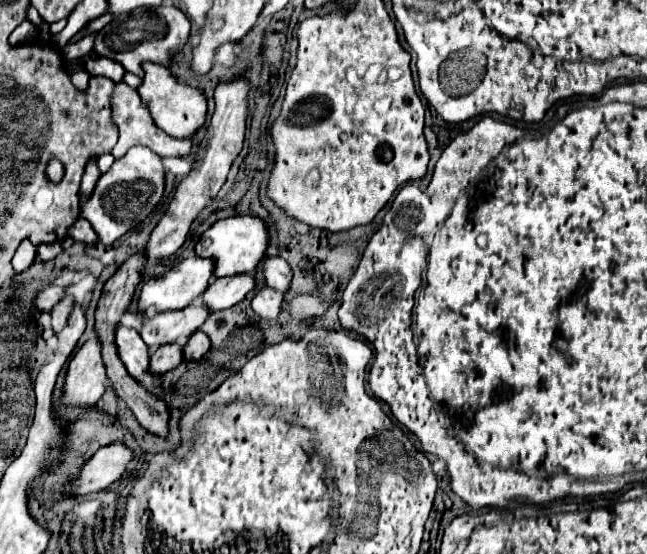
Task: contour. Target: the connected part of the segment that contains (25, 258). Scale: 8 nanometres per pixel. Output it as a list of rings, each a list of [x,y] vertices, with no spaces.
[[[23,240],[13,256],[13,268],[17,272],[23,272],[31,266],[31,262],[35,260],[35,246],[29,242],[29,240]]]

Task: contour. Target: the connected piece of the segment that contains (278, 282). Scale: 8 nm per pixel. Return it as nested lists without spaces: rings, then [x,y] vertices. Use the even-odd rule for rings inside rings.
[[[275,256],[275,258],[267,258],[263,266],[265,266],[263,272],[265,272],[267,286],[285,294],[291,288],[291,280],[293,280],[293,270],[289,262],[281,256]]]

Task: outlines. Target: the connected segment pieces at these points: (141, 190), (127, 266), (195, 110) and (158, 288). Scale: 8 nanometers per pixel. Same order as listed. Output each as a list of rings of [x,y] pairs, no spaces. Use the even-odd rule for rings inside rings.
[[[133,146],[125,156],[113,162],[109,172],[101,174],[93,196],[83,204],[81,216],[87,218],[103,244],[113,244],[131,228],[139,226],[163,200],[165,168],[163,158],[145,146]]]
[[[143,254],[131,256],[121,264],[121,268],[115,272],[115,276],[105,282],[97,312],[95,312],[95,332],[101,336],[101,344],[105,344],[105,332],[117,330],[121,316],[129,310],[133,292],[143,276]]]
[[[149,62],[149,64],[143,64],[143,68],[145,68],[145,76],[143,76],[143,84],[137,92],[139,92],[141,100],[147,102],[155,124],[159,128],[163,128],[169,136],[193,138],[207,120],[207,98],[205,98],[203,88],[185,84],[175,74],[171,74],[169,68],[161,66],[161,64]]]
[[[201,256],[185,258],[177,266],[173,266],[167,274],[163,274],[161,278],[151,278],[143,284],[141,298],[139,298],[139,310],[145,312],[149,306],[155,306],[159,312],[185,308],[187,304],[197,300],[201,296],[201,292],[205,292],[211,278],[213,278],[213,260],[205,260]]]

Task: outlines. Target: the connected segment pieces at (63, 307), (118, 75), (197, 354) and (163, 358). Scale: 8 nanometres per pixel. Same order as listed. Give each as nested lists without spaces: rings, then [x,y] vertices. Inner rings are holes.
[[[67,294],[67,296],[53,308],[51,316],[53,316],[53,330],[55,330],[55,332],[61,332],[61,328],[65,328],[67,318],[69,318],[69,312],[73,310],[73,304],[75,304],[75,298]]]
[[[86,58],[84,59],[83,66],[85,66],[85,70],[87,70],[91,76],[105,76],[116,83],[122,82],[123,76],[126,73],[121,64],[109,58]]]
[[[195,332],[185,344],[185,360],[199,362],[205,352],[209,352],[209,336],[205,336],[203,332]]]
[[[179,344],[159,346],[159,348],[151,354],[151,370],[157,372],[157,374],[165,374],[165,372],[177,368],[177,366],[183,362],[181,348],[183,348],[183,346],[179,346]]]

